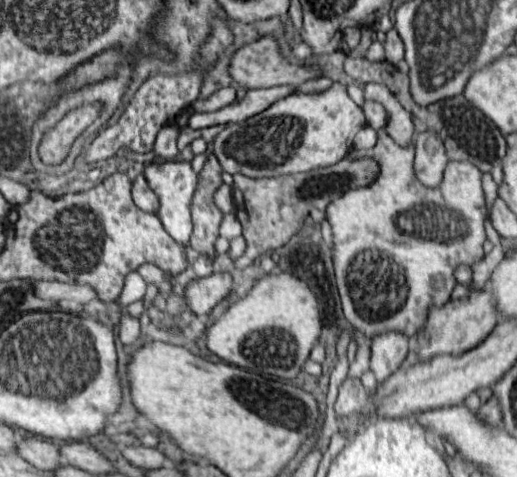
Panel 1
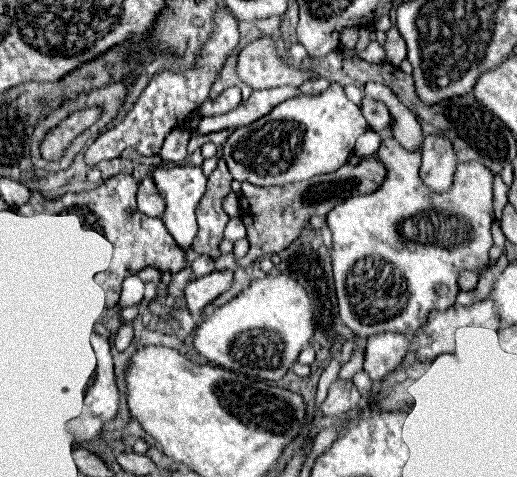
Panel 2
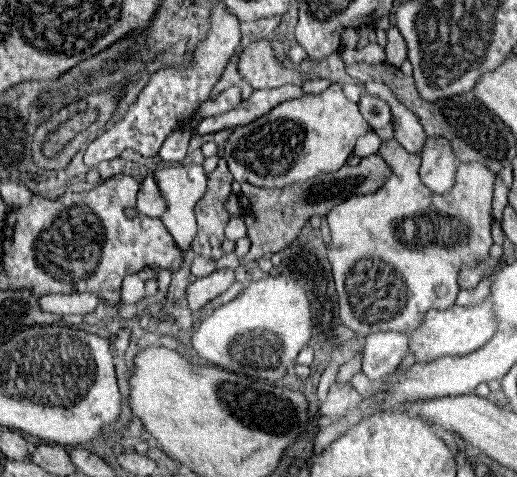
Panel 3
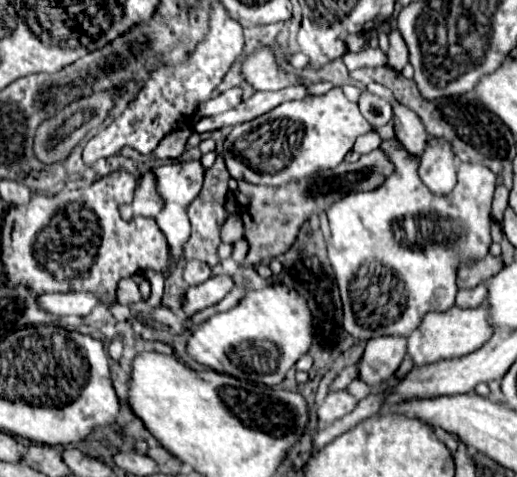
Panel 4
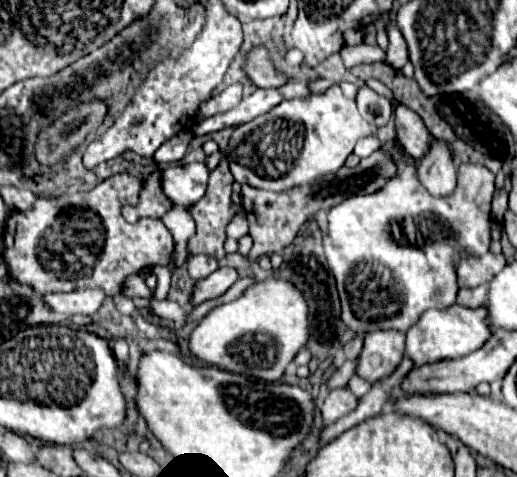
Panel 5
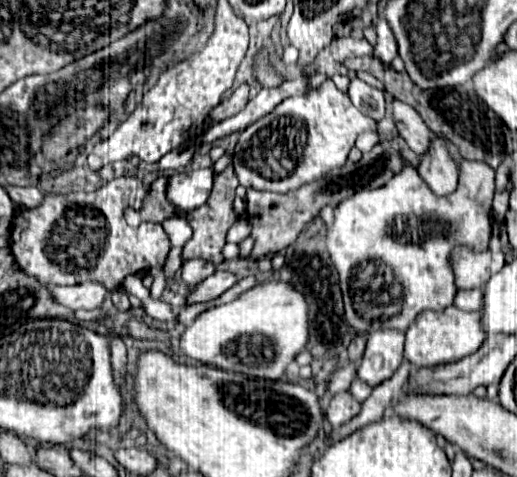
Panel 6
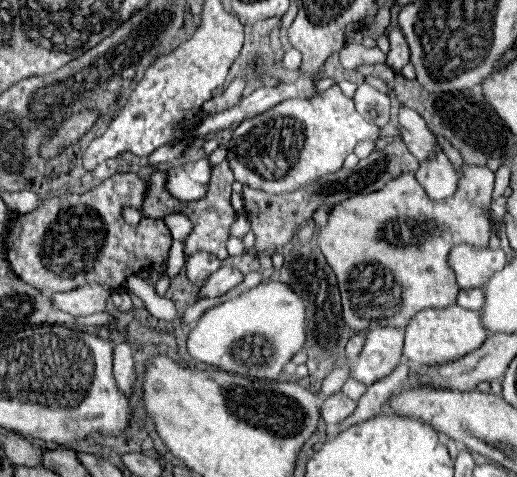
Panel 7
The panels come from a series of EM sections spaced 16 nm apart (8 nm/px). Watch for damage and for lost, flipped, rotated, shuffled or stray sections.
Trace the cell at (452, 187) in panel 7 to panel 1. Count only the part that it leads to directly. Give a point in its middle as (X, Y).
(432, 160)

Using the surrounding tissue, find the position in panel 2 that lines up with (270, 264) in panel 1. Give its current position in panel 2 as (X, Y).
(270, 265)

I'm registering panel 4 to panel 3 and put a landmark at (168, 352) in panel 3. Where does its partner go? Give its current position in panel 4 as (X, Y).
(164, 356)

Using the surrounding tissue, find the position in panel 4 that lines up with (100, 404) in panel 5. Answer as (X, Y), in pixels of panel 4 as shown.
(94, 404)

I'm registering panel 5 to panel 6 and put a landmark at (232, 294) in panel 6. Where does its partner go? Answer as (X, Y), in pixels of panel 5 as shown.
(237, 291)

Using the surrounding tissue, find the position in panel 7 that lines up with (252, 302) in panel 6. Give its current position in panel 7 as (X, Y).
(256, 300)

